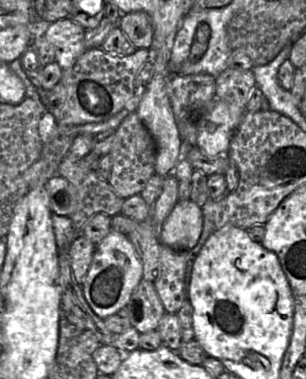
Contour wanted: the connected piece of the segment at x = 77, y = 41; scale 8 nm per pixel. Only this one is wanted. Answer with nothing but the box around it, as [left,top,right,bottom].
[43,17,87,71]

